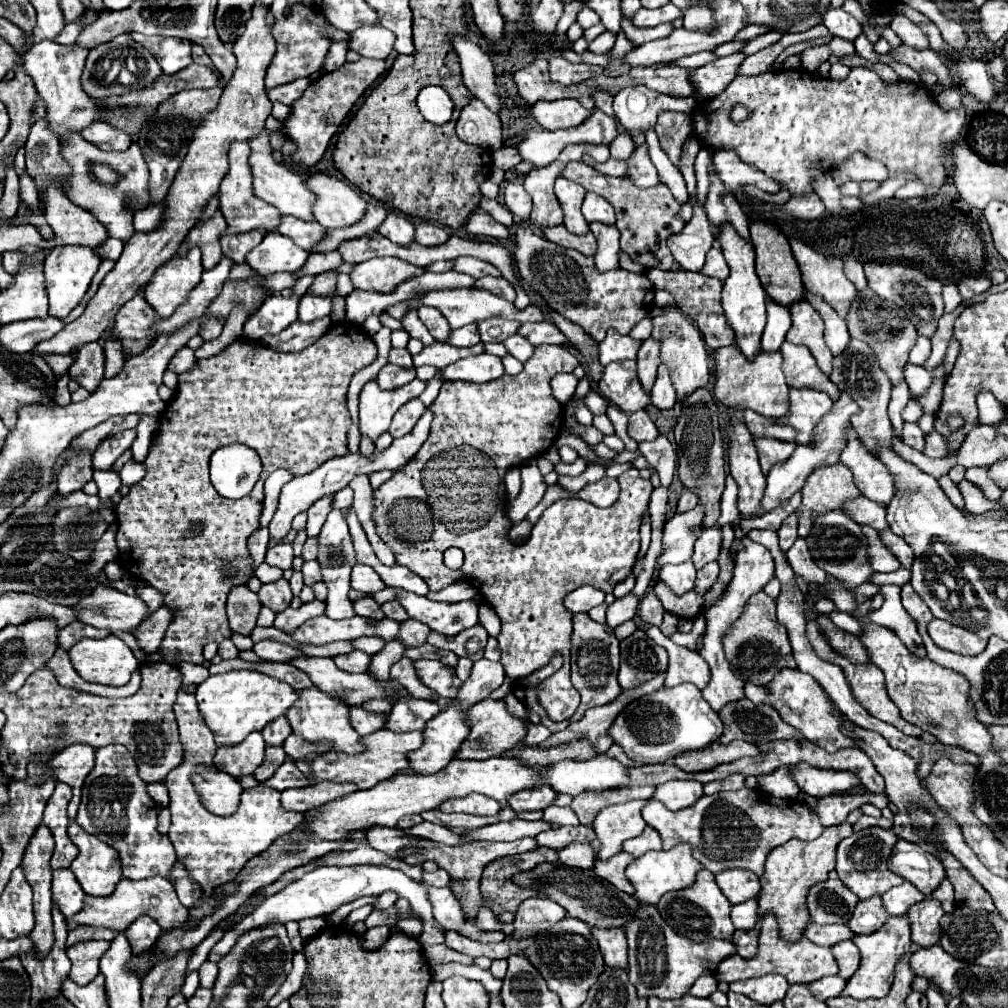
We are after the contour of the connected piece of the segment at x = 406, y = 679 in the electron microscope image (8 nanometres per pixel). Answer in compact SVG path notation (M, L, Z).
M407 657L399 659L399 661L391 667L391 675L393 675L393 679L397 679L397 681L409 691L409 695L415 697L415 699L431 699L431 701L437 701L437 699L439 699L439 695L437 695L433 689L429 689L427 685L423 685L423 681L419 679L419 675L417 675L411 659L407 659Z

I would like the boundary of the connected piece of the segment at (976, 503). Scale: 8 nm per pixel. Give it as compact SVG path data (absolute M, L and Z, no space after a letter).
M963 479L957 483L957 487L961 489L961 495L965 499L965 507L969 507L969 511L973 513L983 513L983 511L991 511L991 509L999 509L999 501L991 501L983 495L983 491L973 485L971 481Z

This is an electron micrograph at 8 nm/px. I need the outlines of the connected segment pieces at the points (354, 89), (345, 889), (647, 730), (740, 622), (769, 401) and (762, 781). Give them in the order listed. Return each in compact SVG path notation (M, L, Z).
M359 59L357 63L345 63L337 71L321 75L317 81L313 81L301 99L297 99L291 105L289 117L283 121L283 133L289 141L297 145L297 151L291 155L293 163L299 163L303 167L313 167L317 161L321 161L323 153L327 151L327 145L355 101L365 93L365 89L385 71L385 61L381 59Z
M377 865L317 867L315 871L307 873L299 881L289 883L283 891L267 897L261 905L257 905L257 909L251 915L247 915L231 931L227 931L225 937L211 949L209 961L221 961L233 949L237 939L241 935L249 933L251 929L261 929L261 927L269 927L269 925L285 925L289 921L301 921L301 919L307 919L307 917L325 917L325 915L333 913L335 909L339 909L341 905L359 899L361 895L379 895L379 893L385 893L385 891L395 891L399 897L403 897L411 903L413 911L419 913L419 917L423 921L423 935L419 937L419 943L423 947L445 941L443 931L439 931L437 925L435 925L433 907L431 907L431 901L429 901L429 891L427 891L427 885L423 881L415 881L415 879L407 877L403 871L397 871L397 869L391 869L391 867L377 867Z
M681 683L677 687L663 687L657 693L645 695L629 703L613 721L609 737L623 747L629 759L637 763L665 763L667 759L685 751L705 749L709 743L721 737L723 723L719 715L701 697L701 691L693 683Z
M763 591L749 599L745 611L737 619L737 623L733 623L733 631L729 631L729 635L725 635L723 647L725 647L725 655L731 663L733 673L741 681L747 681L753 685L765 685L781 669L797 667L793 663L787 631L785 631L785 627L781 627L781 623L777 623L777 617L775 617L775 599L771 599Z
M735 345L721 347L715 351L715 391L713 395L725 405L725 407L747 407L753 409L759 415L781 419L789 413L789 387L785 383L785 375L781 369L783 357L777 351L777 355L765 355L763 351L757 353L757 359L749 363L741 351L737 351Z
M779 767L773 773L767 775L757 775L757 785L761 791L773 795L773 797L797 797L799 789L795 787L795 779L789 771L789 767Z

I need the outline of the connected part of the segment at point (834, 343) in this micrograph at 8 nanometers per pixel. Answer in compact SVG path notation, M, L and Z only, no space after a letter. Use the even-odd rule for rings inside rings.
M807 293L807 301L819 311L825 321L825 343L833 355L841 355L849 347L849 331L845 319L841 319L821 297L813 297Z

